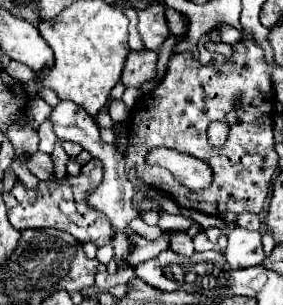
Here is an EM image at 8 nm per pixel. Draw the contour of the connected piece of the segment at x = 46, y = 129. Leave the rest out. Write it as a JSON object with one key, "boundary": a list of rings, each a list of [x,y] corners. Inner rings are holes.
{"boundary":[[[44,121],[44,123],[40,125],[40,129],[38,129],[38,137],[40,137],[38,151],[42,151],[42,153],[52,153],[54,143],[56,143],[56,137],[54,137],[54,131],[52,131],[50,121]]]}

